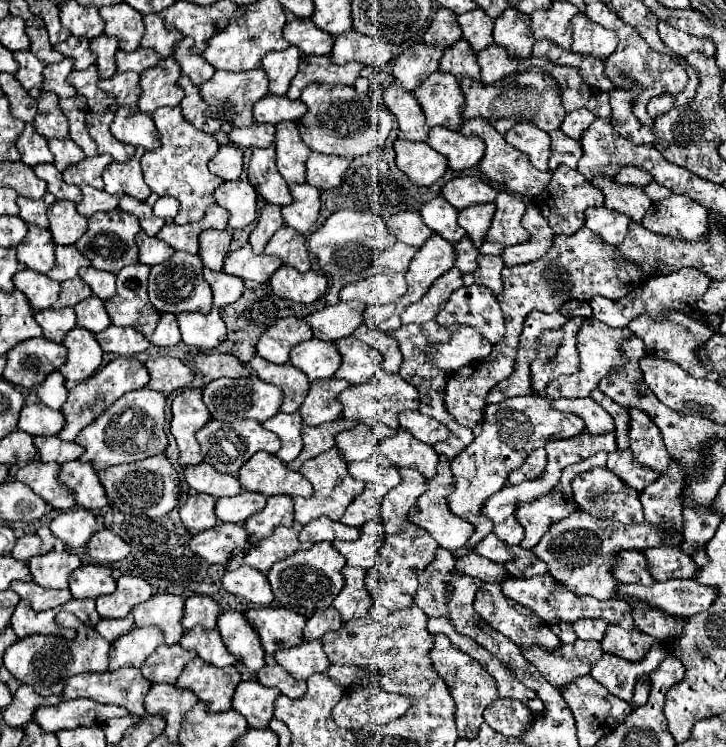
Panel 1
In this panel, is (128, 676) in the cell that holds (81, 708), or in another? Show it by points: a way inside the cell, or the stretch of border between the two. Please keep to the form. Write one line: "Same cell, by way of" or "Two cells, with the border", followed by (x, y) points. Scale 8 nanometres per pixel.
Two cells, with the border (62, 700), (85, 698), (97, 701), (97, 703), (120, 705), (121, 707), (127, 709), (129, 713), (132, 713), (132, 716)

